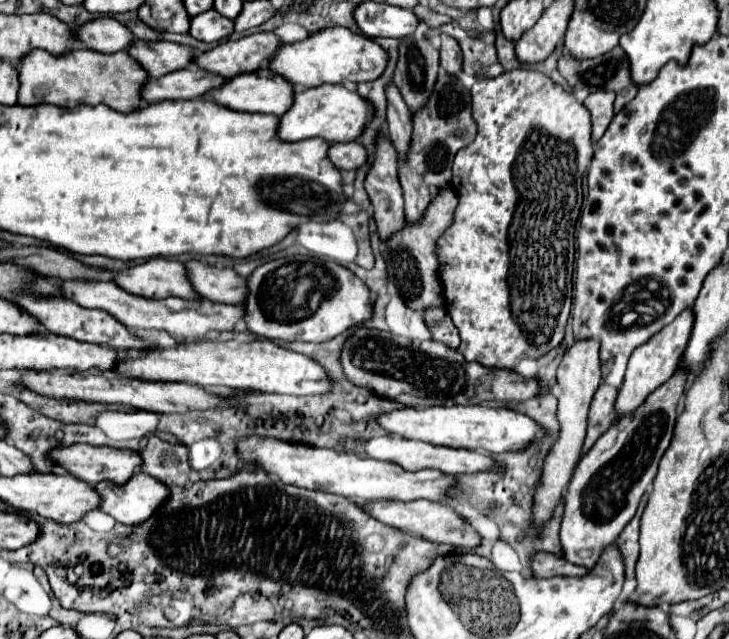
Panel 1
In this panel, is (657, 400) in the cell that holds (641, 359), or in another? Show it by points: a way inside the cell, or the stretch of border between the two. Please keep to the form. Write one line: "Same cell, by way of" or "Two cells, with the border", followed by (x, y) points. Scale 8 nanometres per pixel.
Two cells, with the border (614, 422), (618, 422), (622, 417), (634, 413), (646, 401), (648, 395), (666, 383), (677, 370)

